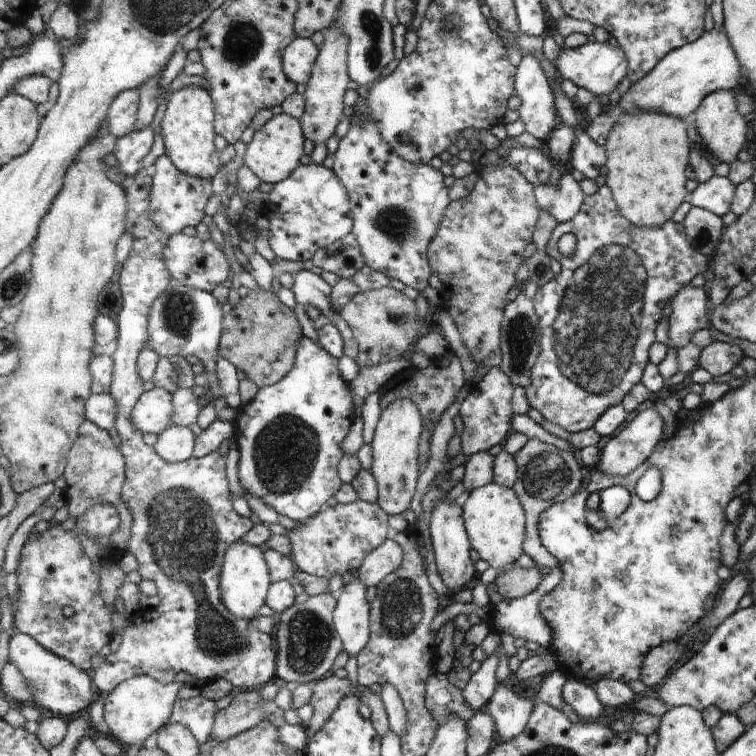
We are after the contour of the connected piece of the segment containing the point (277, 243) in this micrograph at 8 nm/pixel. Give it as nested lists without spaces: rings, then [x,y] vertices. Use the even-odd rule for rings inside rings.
[[[323,162],[301,164],[287,180],[275,184],[271,192],[267,192],[267,204],[259,210],[259,216],[269,220],[269,244],[275,256],[291,262],[313,260],[317,250],[343,240],[355,230],[347,184],[343,184],[333,168],[325,168]]]

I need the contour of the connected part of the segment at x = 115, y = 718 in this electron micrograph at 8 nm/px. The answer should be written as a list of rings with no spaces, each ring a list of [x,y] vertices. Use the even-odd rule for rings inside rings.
[[[133,676],[131,680],[119,684],[119,688],[115,688],[105,700],[105,720],[111,728],[111,736],[121,740],[125,746],[135,742],[143,742],[147,746],[147,740],[151,736],[157,736],[157,732],[161,732],[169,724],[175,702],[179,700],[177,692],[181,686],[183,684],[179,682],[165,684],[151,676]]]

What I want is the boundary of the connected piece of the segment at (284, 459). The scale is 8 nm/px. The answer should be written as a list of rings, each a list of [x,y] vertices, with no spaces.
[[[311,338],[301,340],[293,372],[279,384],[263,388],[257,398],[251,404],[241,406],[237,414],[239,418],[233,426],[235,444],[239,450],[239,484],[245,488],[245,492],[261,498],[279,514],[301,524],[317,518],[327,508],[327,502],[345,486],[345,482],[339,478],[337,464],[341,456],[345,456],[341,442],[357,418],[355,396],[339,372],[339,358]]]

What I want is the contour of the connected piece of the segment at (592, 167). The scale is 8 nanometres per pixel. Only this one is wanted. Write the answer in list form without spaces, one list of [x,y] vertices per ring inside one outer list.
[[[581,132],[571,148],[571,160],[567,168],[579,170],[585,178],[595,180],[599,174],[599,166],[605,164],[605,150],[603,146],[597,146],[585,132]]]

